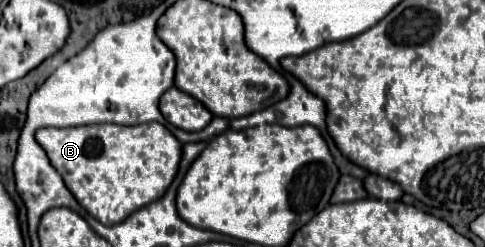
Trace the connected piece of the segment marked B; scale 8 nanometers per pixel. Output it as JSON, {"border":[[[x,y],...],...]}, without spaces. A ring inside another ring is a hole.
{"border":[[[162,124],[40,128],[36,142],[44,148],[50,164],[64,178],[78,204],[104,224],[122,222],[132,210],[146,206],[152,198],[160,198],[172,184],[182,156],[182,144]]]}

